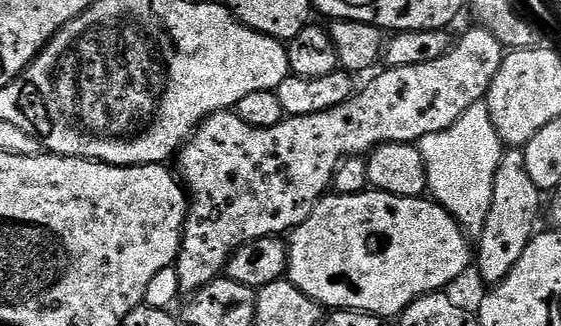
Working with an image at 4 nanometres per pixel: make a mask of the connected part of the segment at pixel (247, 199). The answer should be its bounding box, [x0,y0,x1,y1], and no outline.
[173,27,505,293]

